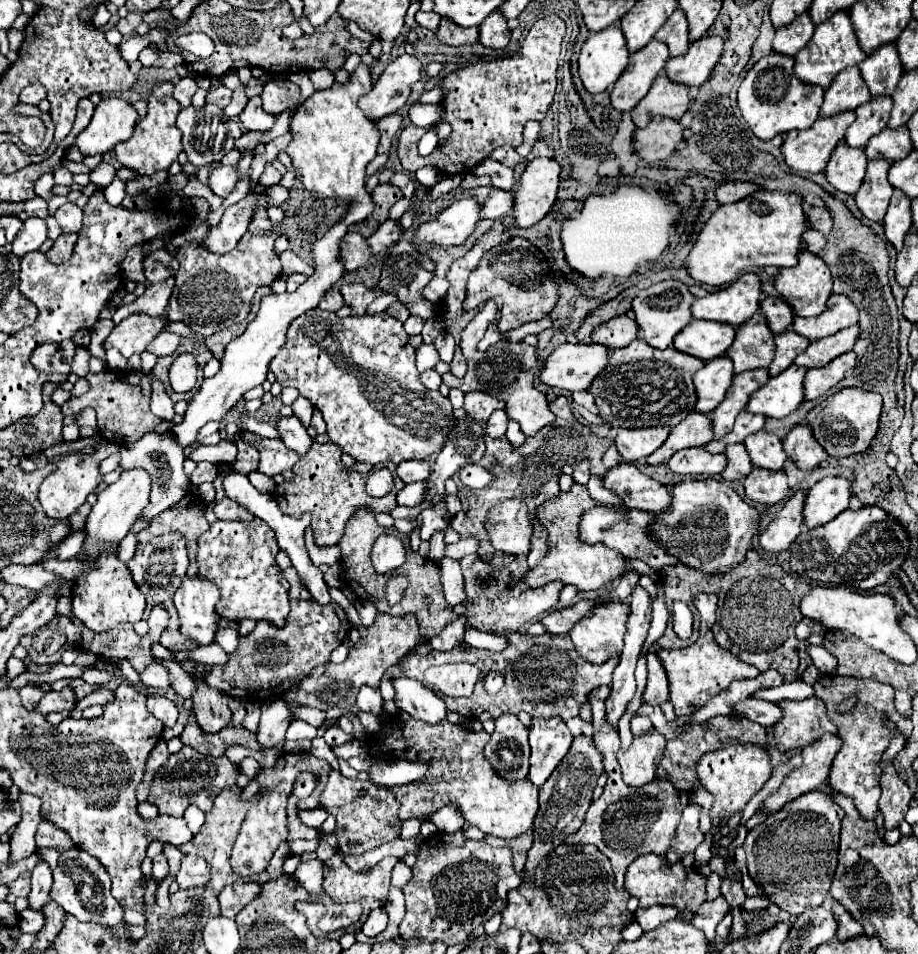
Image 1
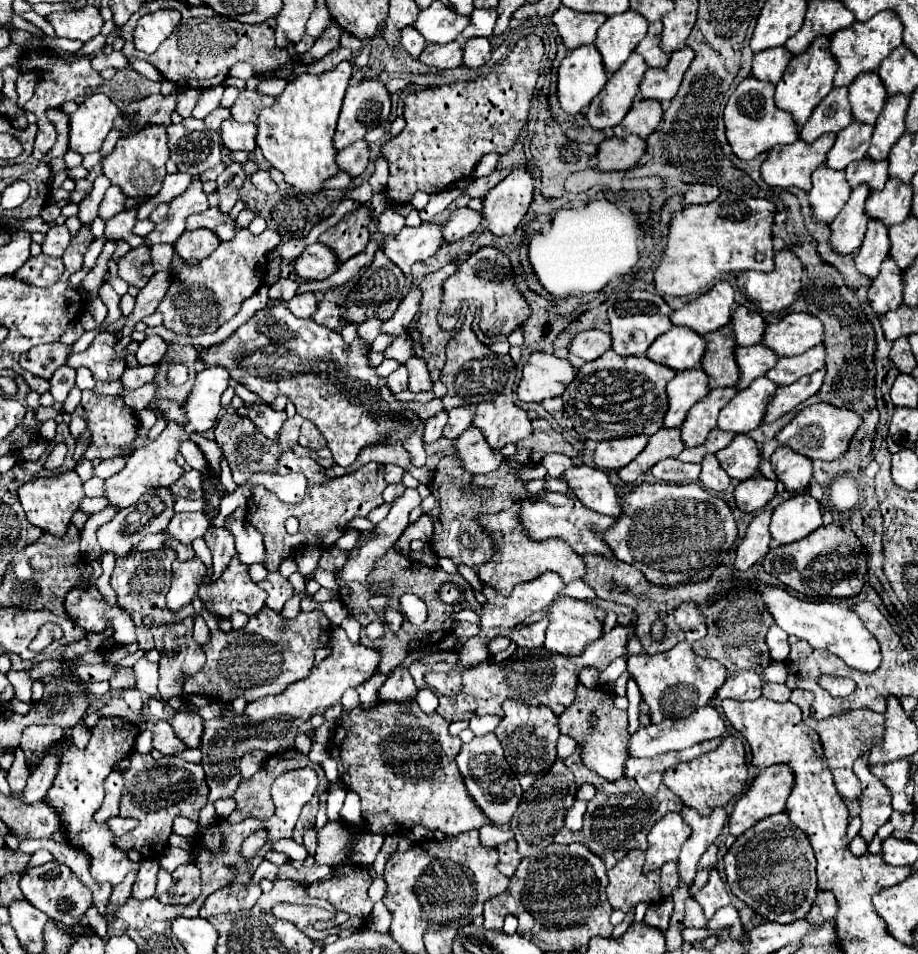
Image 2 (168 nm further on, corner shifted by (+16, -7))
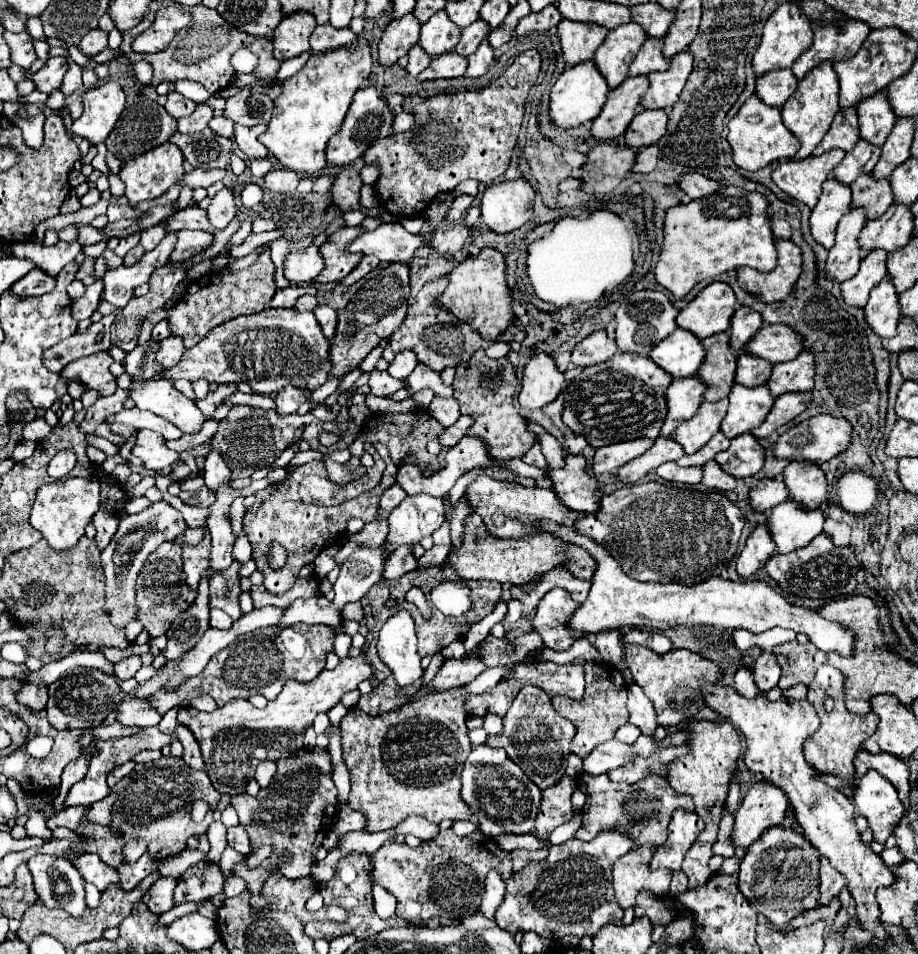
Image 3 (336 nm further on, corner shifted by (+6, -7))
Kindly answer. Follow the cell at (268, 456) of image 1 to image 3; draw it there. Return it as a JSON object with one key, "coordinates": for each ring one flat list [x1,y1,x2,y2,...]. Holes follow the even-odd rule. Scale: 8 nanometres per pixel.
{"coordinates":[[232,406,228,416,220,420,218,430,212,436,208,448,216,448,216,452,222,452,222,456,226,456,226,464,230,464,234,478,250,478,254,470,270,466,290,446,296,430,302,426,308,426,312,420,314,416,310,412,304,416,300,414,278,416,274,410,262,410,252,406]]}

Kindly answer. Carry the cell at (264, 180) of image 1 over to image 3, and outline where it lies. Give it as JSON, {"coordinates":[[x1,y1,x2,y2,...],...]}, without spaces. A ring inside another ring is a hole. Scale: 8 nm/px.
{"coordinates":[[272,170,264,176,264,186,272,192,294,192,300,176,294,170]]}

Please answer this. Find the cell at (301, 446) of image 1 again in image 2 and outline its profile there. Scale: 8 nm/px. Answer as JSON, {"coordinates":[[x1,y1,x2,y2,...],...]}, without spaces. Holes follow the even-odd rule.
{"coordinates":[[254,404,250,408,240,408,238,414,242,416,248,414,248,418,256,424,256,428,260,428,264,436,268,436,268,440,276,440,286,422,286,412,276,412,268,404]]}

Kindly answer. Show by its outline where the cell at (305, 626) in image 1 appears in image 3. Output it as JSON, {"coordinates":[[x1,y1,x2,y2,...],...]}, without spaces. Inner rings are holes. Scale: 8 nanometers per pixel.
{"coordinates":[[290,626,290,628,260,628,250,634,238,636,232,644,224,650,214,654,206,668,198,674,188,678,186,684,178,688,178,692,159,690,148,700,164,715,178,706,180,702,190,702,202,694,210,694,218,706,228,704,234,698,250,698,252,694,262,694,266,700,274,700,282,690,288,678,310,682,314,680,326,664,326,654,334,650,334,632,326,626]]}

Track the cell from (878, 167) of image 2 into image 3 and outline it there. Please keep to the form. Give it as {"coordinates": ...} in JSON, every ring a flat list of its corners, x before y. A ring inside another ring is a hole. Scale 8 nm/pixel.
{"coordinates":[[862,174,852,188,852,208,862,208,866,212,866,220,874,220,882,216,892,204,892,188,888,180,876,180,872,174]]}

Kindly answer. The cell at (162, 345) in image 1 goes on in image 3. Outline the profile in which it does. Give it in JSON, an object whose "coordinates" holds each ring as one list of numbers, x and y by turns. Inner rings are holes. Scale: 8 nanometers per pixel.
{"coordinates":[[170,336,170,338,162,340,160,350,156,354,156,360,164,368,172,368,174,364,178,364,178,360,182,360,182,354,184,354,184,342,182,342,182,338]]}

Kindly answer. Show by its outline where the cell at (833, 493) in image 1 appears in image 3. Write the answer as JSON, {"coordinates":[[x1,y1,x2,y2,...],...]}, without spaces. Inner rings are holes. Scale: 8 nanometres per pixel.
{"coordinates":[[786,500,774,508,768,516,766,526,780,554,788,554,802,546,808,546,824,528,822,510,806,510,794,500]]}

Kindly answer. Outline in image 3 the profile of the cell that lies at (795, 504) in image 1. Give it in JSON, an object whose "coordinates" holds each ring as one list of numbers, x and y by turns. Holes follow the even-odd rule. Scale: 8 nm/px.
{"coordinates":[[758,526,752,530,752,534,746,540,746,546,736,562,736,572,740,578,752,576,760,566,766,564,766,560,776,552,776,544,768,532,766,526]]}

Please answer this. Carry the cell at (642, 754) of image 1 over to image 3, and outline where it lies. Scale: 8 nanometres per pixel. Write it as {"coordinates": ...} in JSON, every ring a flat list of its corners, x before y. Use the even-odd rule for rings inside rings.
{"coordinates":[[596,662,596,664,586,664,586,692,584,698,574,702,566,696,554,696,552,706,556,712,564,718,570,718,572,724,576,726,576,736,570,744,570,752,586,758,600,742,614,738,616,730,628,722,628,710,626,710,626,692,628,686,620,674,620,670,612,664]]}

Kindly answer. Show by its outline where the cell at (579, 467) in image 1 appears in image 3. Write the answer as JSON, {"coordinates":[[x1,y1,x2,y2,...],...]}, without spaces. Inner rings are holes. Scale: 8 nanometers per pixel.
{"coordinates":[[528,422,528,430,536,434,536,440,538,440,540,446,542,446,542,454,546,456,546,460,550,462,550,466,552,466,552,468,562,468,564,450,562,450,560,442,558,442,552,434,544,432,544,428,538,426,538,424,534,424,534,422]]}

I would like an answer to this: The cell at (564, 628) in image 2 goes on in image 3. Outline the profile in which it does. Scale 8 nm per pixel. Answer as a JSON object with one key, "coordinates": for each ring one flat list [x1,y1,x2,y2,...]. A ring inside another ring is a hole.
{"coordinates":[[562,588,550,590,538,604,536,616,530,622,532,630,540,634,546,648,568,650,580,636,566,626,568,618,576,610,576,602]]}

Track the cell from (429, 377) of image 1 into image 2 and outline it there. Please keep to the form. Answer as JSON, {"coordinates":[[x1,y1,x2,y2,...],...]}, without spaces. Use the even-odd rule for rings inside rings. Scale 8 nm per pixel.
{"coordinates":[[400,366,396,372,392,372,388,376,388,386,394,390,394,394,400,394,400,392,408,392,408,372,404,366]]}

